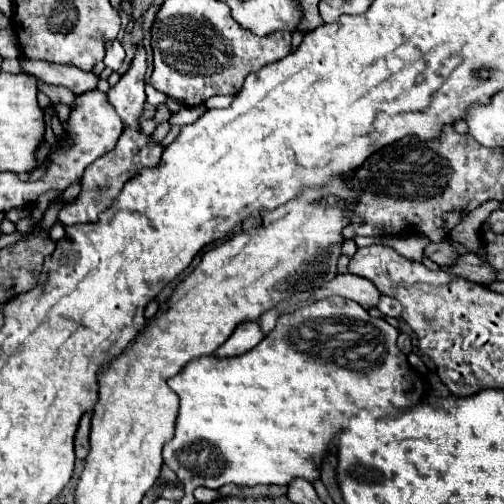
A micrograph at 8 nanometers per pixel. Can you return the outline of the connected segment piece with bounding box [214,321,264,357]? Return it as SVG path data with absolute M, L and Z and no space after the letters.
M246 321L236 327L236 331L230 335L230 339L226 343L222 343L214 351L214 355L216 357L236 357L236 355L242 355L242 353L250 351L252 347L256 347L262 339L264 339L264 335L262 335L258 323Z

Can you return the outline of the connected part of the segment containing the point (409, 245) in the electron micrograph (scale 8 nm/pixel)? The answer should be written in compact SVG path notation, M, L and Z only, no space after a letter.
M399 235L357 236L354 241L359 248L372 244L382 244L392 247L405 258L415 262L422 262L424 247L430 243L430 240L424 235L422 235L421 239L404 238L404 236Z

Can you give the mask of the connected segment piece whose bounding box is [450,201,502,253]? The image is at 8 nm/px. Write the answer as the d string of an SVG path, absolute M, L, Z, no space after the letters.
M486 201L482 203L478 209L474 209L472 213L466 215L466 219L456 225L450 233L450 239L458 241L460 245L464 245L470 253L476 253L480 249L480 235L478 235L478 229L480 225L488 219L488 215L496 209L500 209L500 201Z

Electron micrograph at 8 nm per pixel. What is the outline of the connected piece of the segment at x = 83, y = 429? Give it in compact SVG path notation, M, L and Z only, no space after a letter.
M86 413L80 419L80 427L78 427L78 433L76 433L76 439L74 439L78 459L86 459L86 455L90 451L90 417L92 417L92 413Z

